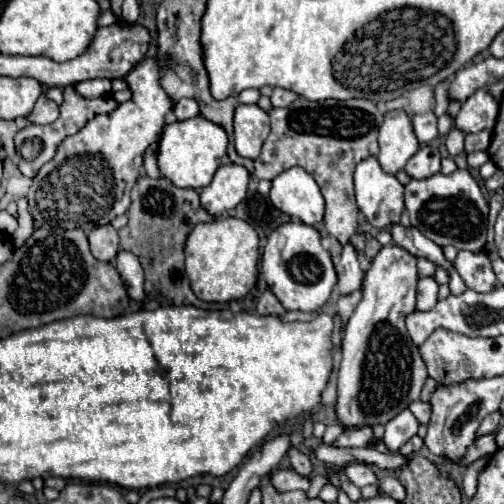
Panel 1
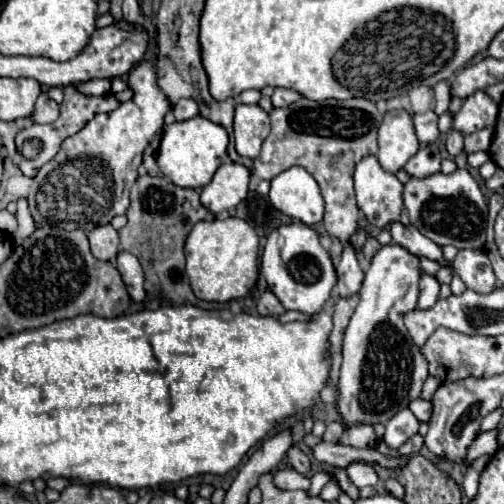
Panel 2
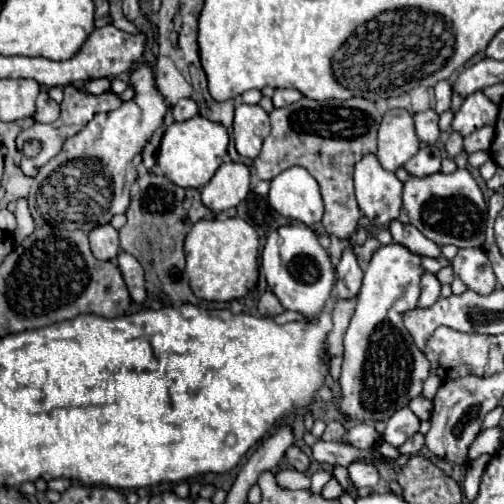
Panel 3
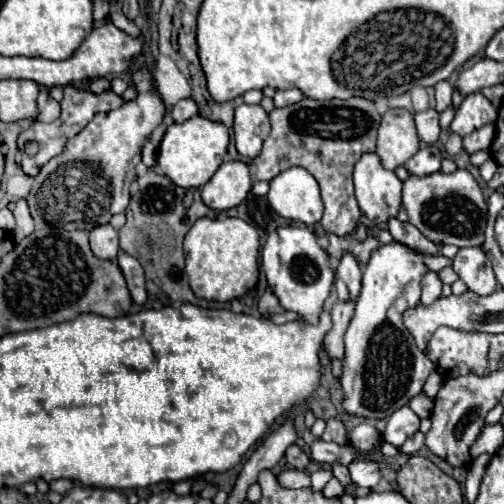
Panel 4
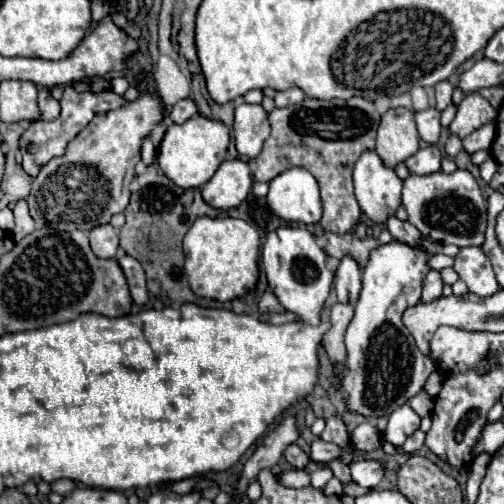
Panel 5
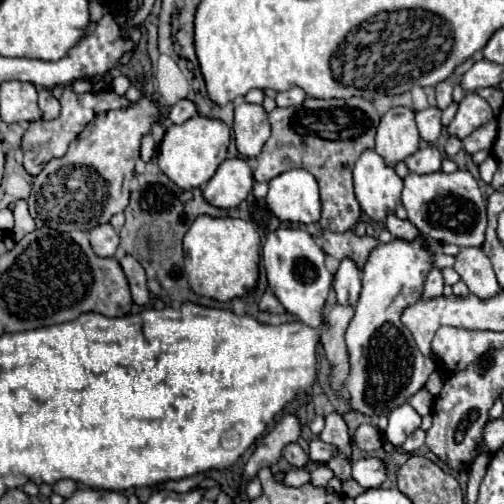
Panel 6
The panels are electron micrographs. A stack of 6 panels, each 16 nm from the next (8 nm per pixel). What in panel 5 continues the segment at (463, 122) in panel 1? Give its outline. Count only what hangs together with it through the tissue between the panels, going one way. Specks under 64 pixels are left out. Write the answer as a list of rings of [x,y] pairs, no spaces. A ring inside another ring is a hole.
[[[474,92],[462,100],[448,130],[452,134],[458,134],[460,138],[464,138],[464,136],[472,134],[474,130],[478,130],[480,126],[494,122],[494,120],[496,120],[496,110],[490,106],[490,102],[484,96]]]

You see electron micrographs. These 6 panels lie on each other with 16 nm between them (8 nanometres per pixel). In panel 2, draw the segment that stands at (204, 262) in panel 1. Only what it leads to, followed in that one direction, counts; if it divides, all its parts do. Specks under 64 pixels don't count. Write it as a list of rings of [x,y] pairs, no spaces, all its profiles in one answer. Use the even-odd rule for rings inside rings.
[[[216,218],[212,222],[200,222],[186,238],[186,274],[190,288],[200,300],[206,302],[230,302],[246,296],[258,280],[260,240],[256,230],[240,218]]]

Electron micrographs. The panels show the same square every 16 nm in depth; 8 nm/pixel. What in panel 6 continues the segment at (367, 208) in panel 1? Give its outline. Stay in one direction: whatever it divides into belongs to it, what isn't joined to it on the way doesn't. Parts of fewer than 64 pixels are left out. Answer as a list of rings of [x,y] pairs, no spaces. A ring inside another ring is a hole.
[[[368,150],[354,166],[354,188],[362,212],[372,222],[384,222],[400,204],[402,178],[374,150]]]

